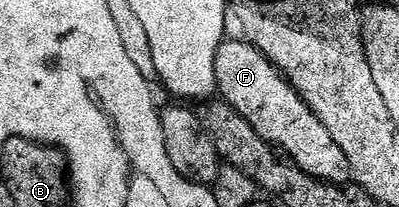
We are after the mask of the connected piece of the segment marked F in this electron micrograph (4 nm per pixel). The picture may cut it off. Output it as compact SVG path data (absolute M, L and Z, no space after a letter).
M245 39L230 40L223 40L215 53L217 96L233 107L267 145L277 147L308 175L331 185L345 186L352 177L350 164L336 139L328 135L328 127L316 119L301 95L255 45Z

